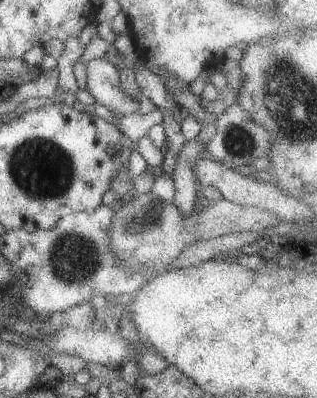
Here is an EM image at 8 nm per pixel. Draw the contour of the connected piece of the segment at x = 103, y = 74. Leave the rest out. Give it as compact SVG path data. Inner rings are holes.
M104 58L94 59L86 65L87 89L96 102L119 116L136 113L139 99L124 95L120 89L120 73L117 67Z

